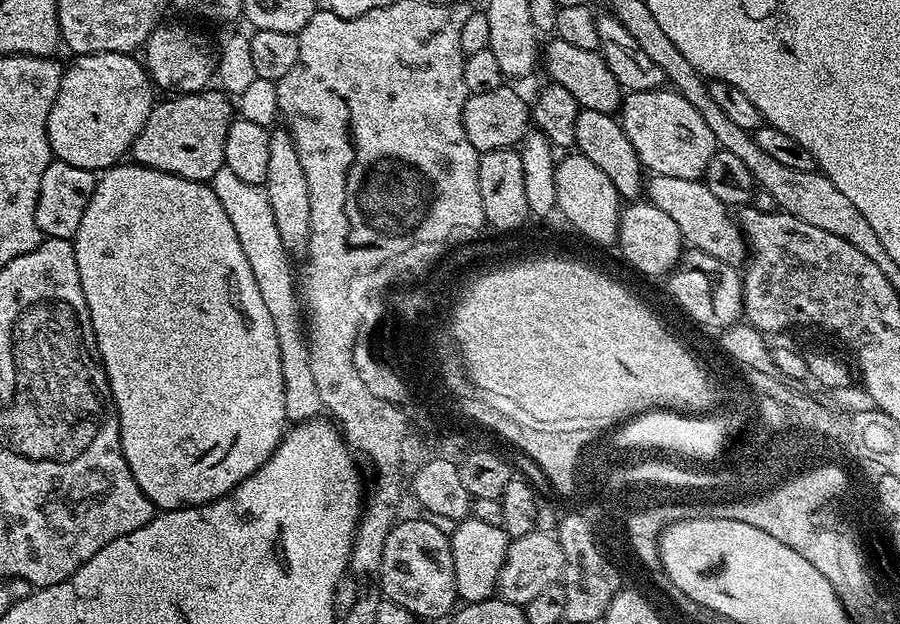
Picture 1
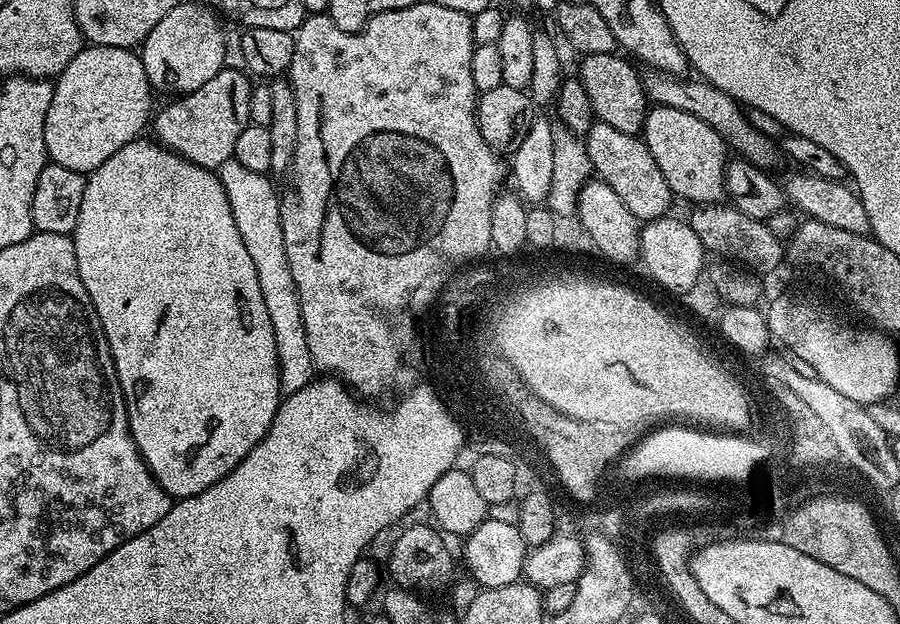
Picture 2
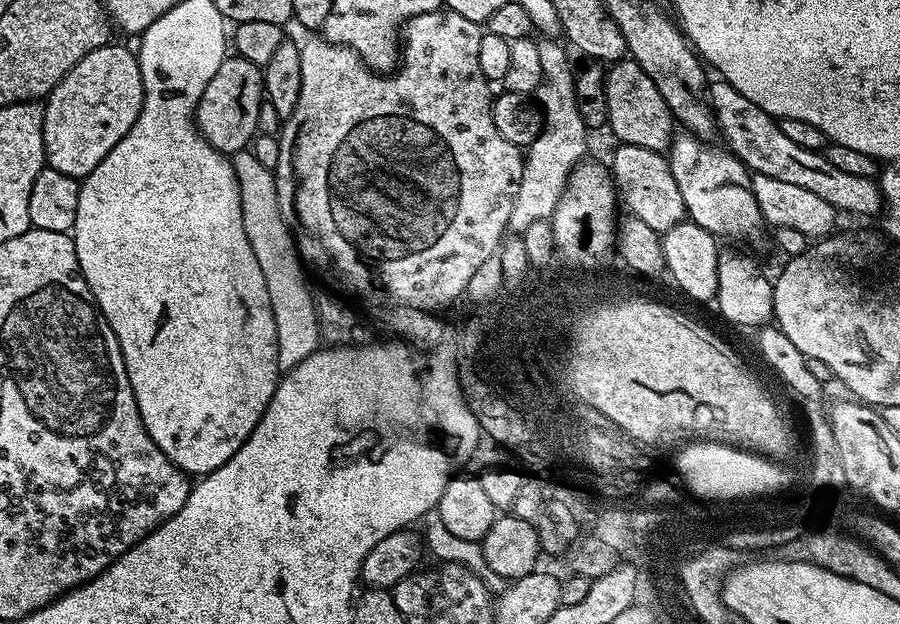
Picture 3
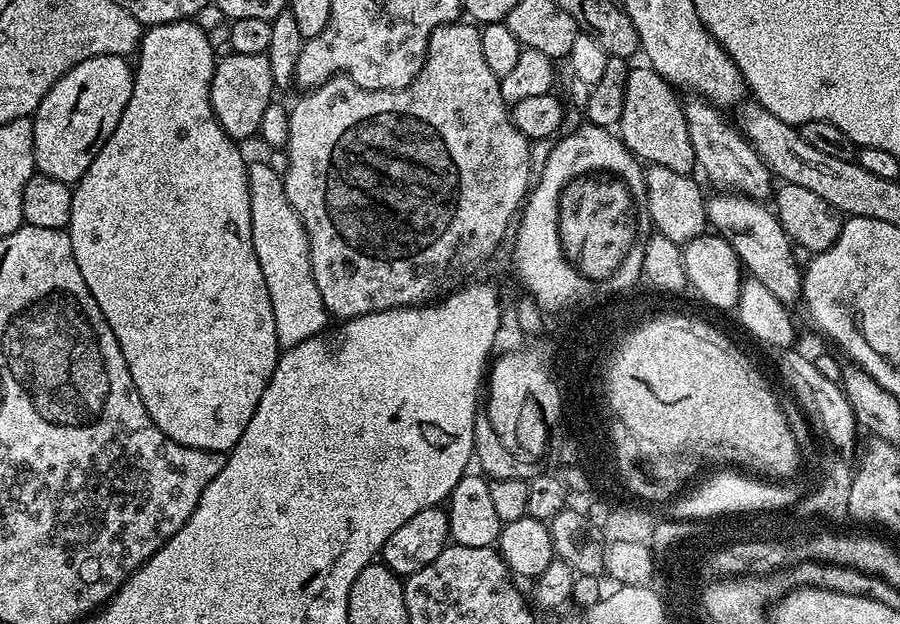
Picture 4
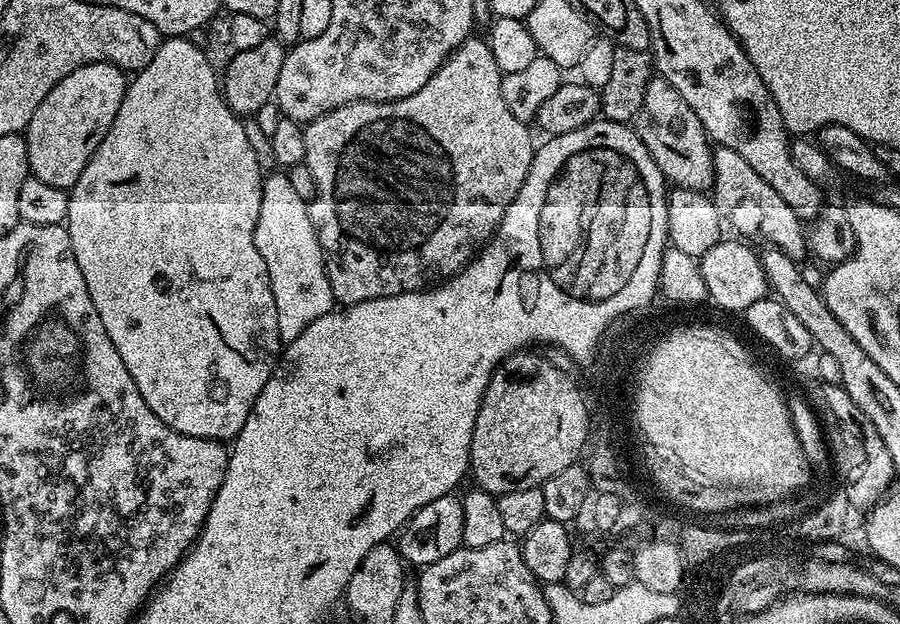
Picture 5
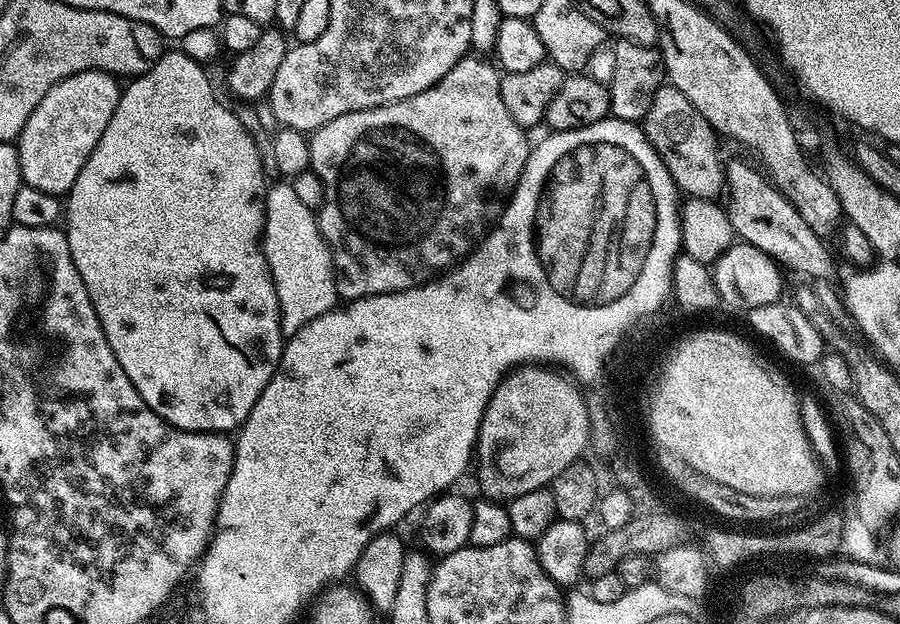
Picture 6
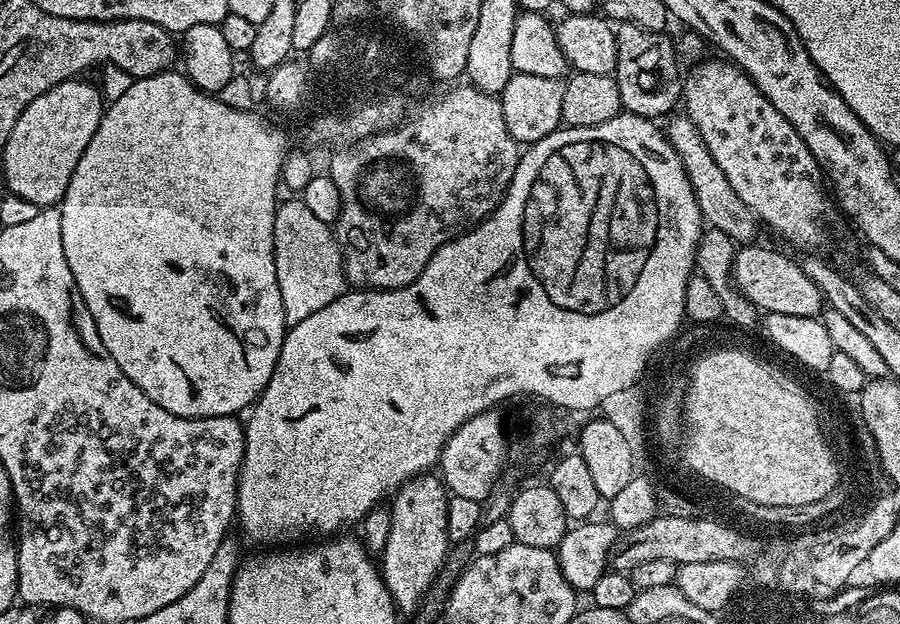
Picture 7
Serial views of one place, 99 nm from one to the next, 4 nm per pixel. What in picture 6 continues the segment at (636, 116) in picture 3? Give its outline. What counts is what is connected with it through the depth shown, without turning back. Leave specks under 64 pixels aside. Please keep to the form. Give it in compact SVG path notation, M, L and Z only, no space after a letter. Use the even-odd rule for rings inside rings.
M661 86L654 94L654 102L643 118L642 127L646 138L662 158L670 178L685 197L694 200L719 201L725 195L726 164L723 159L720 161L719 142L721 143L721 141L718 139L718 133L710 126L710 122L706 122L706 118L702 118L702 114L698 114L698 110L694 110L694 106L690 102L690 98L686 98L686 94L682 94L677 88L671 86Z

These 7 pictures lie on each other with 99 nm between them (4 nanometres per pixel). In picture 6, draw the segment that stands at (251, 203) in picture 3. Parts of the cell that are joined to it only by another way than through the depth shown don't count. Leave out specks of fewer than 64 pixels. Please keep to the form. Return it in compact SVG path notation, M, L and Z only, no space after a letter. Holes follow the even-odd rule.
M280 182L267 189L264 198L264 230L262 233L262 247L268 269L274 282L276 297L281 309L288 308L316 308L312 310L327 310L335 308L338 304L336 295L336 269L332 262L332 252L324 241L320 232L320 221L317 213L312 212L300 201L300 196L291 188L291 183Z

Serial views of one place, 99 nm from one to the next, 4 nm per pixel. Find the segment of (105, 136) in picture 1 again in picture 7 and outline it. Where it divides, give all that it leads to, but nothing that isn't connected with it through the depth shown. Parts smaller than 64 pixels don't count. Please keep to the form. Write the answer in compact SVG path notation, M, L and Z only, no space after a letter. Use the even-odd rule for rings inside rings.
M84 78L63 80L58 86L46 90L46 94L38 94L38 98L34 98L34 102L30 102L30 106L26 106L26 110L22 110L22 118L18 118L18 122L14 122L14 130L10 130L10 138L2 145L4 178L8 182L7 191L18 198L29 199L30 202L37 204L40 209L59 205L66 194L66 186L70 186L70 178L74 178L74 166L78 166L78 158L82 158L82 154L86 154L86 146L90 146L90 138L94 138L94 130L98 130L98 122L104 116L105 107L106 100L100 97L99 90L94 85L87 84Z

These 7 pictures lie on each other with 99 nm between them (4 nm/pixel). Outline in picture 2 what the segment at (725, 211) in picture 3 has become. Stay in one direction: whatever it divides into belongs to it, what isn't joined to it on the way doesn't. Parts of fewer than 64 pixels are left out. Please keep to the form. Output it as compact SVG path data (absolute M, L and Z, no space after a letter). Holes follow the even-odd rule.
M657 104L644 114L642 139L650 154L654 154L654 162L658 162L658 170L662 170L673 197L693 200L691 203L696 206L725 199L724 168L730 159L730 148L706 122L686 110Z

